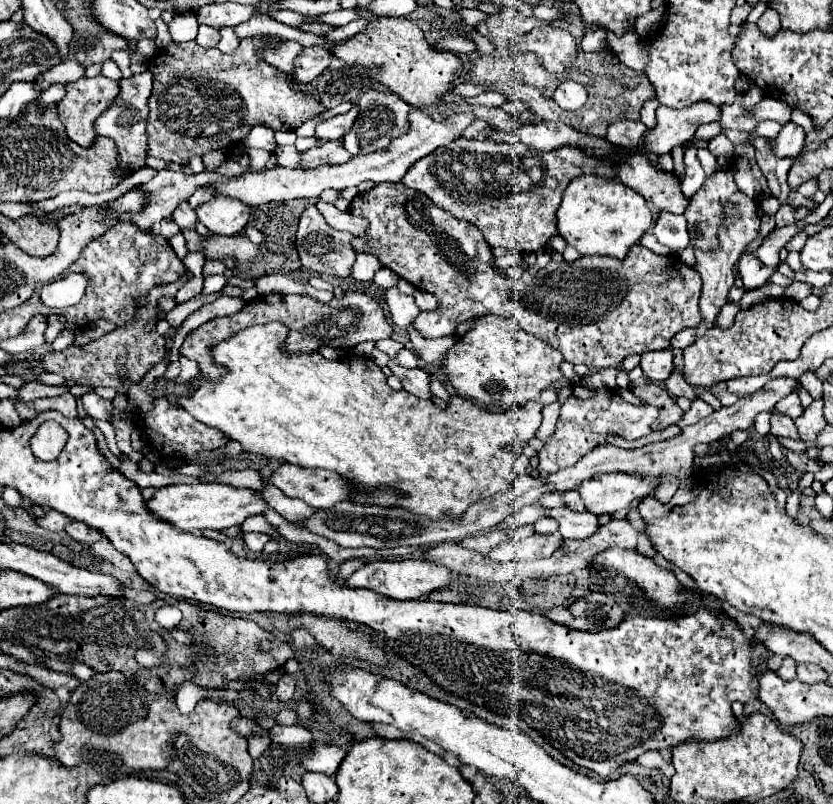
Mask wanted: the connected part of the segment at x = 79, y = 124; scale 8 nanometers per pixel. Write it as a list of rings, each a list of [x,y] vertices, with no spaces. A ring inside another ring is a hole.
[[[80,77],[74,83],[64,85],[66,87],[66,95],[58,101],[58,119],[64,123],[66,133],[70,135],[70,139],[74,139],[78,145],[82,147],[92,147],[94,145],[94,119],[98,115],[102,115],[102,111],[106,111],[106,107],[110,107],[110,103],[114,101],[114,95],[118,95],[118,83],[106,77]]]

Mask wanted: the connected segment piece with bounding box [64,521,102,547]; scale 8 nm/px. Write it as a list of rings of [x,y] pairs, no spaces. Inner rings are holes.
[[[78,521],[68,523],[64,531],[66,531],[74,541],[78,541],[78,543],[82,543],[82,545],[88,545],[88,547],[92,547],[92,545],[102,537],[102,533],[100,533],[98,529],[86,527],[86,523],[78,523]]]

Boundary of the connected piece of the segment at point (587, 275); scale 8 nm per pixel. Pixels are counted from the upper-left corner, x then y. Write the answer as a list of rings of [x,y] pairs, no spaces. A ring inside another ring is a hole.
[[[380,183],[368,193],[360,193],[352,199],[350,213],[368,219],[368,229],[362,237],[350,241],[354,253],[370,253],[380,259],[380,263],[392,269],[398,277],[406,279],[414,287],[432,293],[438,299],[438,309],[422,311],[414,325],[422,337],[436,339],[454,335],[462,321],[480,317],[484,313],[494,313],[500,317],[510,317],[522,325],[528,333],[540,337],[554,349],[558,349],[568,363],[584,363],[592,369],[620,367],[626,355],[642,355],[646,349],[670,347],[670,339],[688,327],[698,327],[700,317],[700,289],[702,281],[694,267],[684,265],[678,257],[656,255],[642,245],[634,245],[626,259],[602,259],[602,257],[578,257],[572,267],[570,263],[550,261],[536,275],[524,273],[522,279],[512,281],[504,271],[492,265],[492,253],[486,245],[480,229],[474,223],[456,219],[452,213],[436,207],[420,191],[410,191],[402,183]],[[622,277],[626,279],[626,295],[622,297]]]

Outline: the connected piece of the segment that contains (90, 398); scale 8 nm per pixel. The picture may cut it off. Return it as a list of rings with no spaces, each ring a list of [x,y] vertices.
[[[92,391],[92,393],[82,395],[82,403],[84,403],[84,409],[86,409],[86,413],[88,413],[90,417],[94,417],[94,419],[104,419],[104,421],[110,419],[112,401],[102,399],[102,397],[98,397],[98,395]]]

